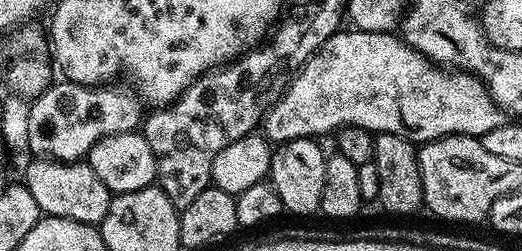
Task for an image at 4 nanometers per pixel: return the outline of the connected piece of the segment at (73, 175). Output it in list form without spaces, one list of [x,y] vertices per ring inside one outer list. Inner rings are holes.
[[[33,159],[25,169],[23,184],[35,197],[40,212],[51,217],[78,221],[83,225],[100,226],[107,215],[111,194],[99,175],[87,163],[60,163]]]

